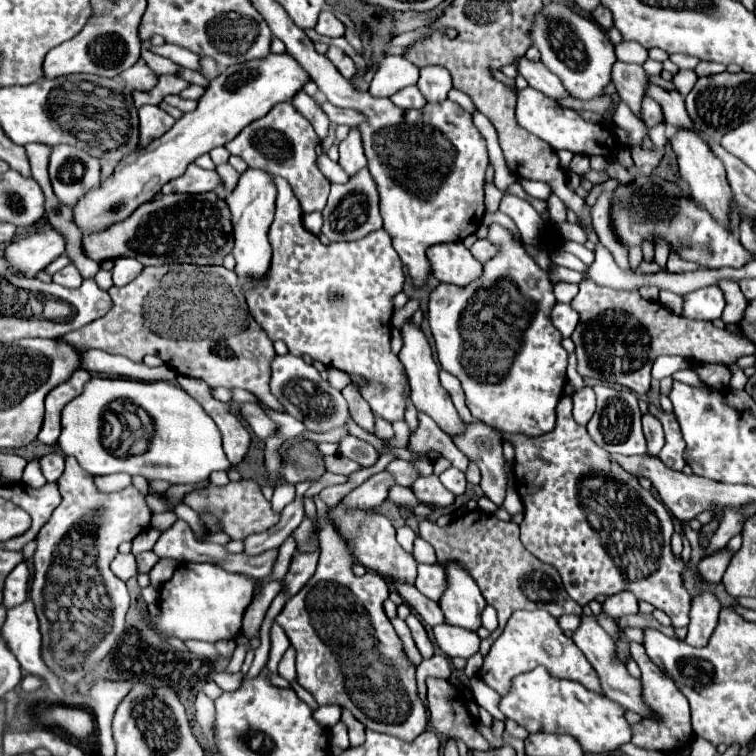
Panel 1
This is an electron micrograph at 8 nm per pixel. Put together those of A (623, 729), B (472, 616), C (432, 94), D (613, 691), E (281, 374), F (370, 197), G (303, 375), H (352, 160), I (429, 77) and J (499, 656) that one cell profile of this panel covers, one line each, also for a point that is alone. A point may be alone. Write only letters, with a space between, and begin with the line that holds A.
A
B
C I
D
E G
F
H
J

